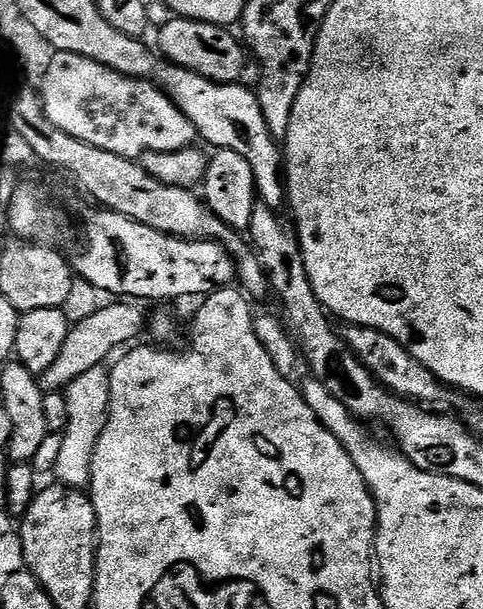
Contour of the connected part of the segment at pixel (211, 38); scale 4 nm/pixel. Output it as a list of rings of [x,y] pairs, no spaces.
[[[169,17],[161,27],[159,51],[169,62],[183,69],[191,69],[191,73],[199,73],[199,77],[207,77],[216,83],[235,83],[245,71],[247,51],[242,40],[238,36],[237,40],[233,33],[230,28],[207,21]]]

